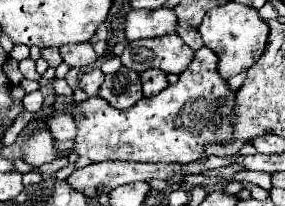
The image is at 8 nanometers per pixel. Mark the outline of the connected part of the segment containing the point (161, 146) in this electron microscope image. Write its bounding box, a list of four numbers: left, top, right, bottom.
[22,48,236,166]

